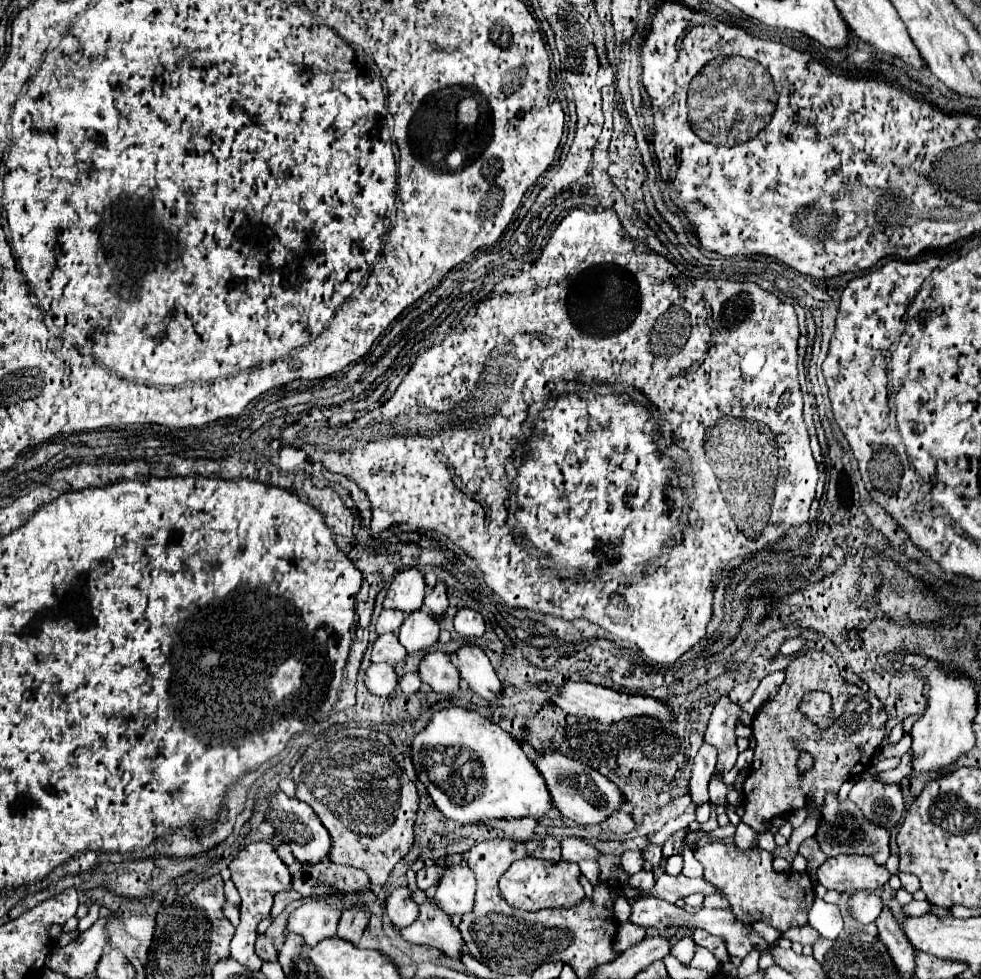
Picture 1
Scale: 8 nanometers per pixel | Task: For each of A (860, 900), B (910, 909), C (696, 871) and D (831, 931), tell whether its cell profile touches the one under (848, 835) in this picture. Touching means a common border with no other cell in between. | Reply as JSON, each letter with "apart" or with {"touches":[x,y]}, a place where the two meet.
{"A":"apart","B":"apart","C":"apart","D":"apart"}

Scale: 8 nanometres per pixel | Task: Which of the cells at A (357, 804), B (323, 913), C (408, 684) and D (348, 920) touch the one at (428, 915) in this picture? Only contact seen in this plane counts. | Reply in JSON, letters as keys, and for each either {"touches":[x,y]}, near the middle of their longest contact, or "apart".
{"A":"apart","B":"apart","C":"apart","D":"apart"}

